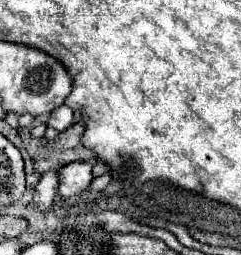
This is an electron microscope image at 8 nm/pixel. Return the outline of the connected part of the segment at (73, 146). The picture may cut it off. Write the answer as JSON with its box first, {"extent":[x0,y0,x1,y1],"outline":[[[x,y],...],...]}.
{"extent":[34,120,96,174],"outline":[[[80,120],[74,126],[70,126],[70,130],[64,130],[54,142],[50,142],[50,154],[48,158],[36,158],[34,166],[36,172],[44,174],[50,168],[54,168],[56,164],[68,164],[68,162],[76,162],[76,160],[96,160],[96,152],[86,148],[82,144],[82,134],[86,130],[86,122]]]}

